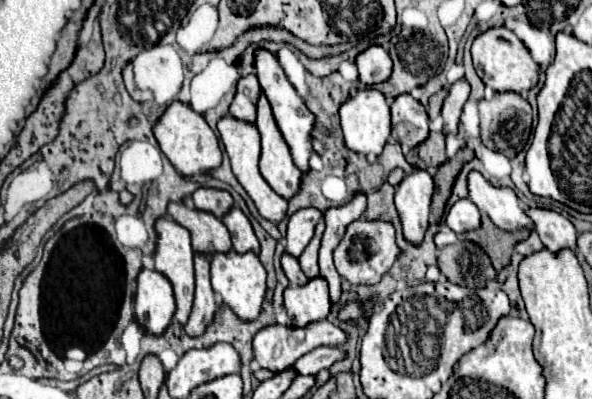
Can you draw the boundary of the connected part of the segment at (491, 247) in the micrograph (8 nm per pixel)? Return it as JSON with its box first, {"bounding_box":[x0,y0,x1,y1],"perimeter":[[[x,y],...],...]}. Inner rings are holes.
{"bounding_box":[460,214,530,272],"perimeter":[[[484,214],[482,226],[474,232],[460,234],[460,240],[470,240],[470,242],[478,244],[490,256],[496,272],[500,272],[502,268],[506,268],[510,264],[510,258],[514,254],[514,244],[518,244],[518,240],[526,240],[526,236],[530,236],[528,228],[520,230],[520,232],[502,232]]]}

